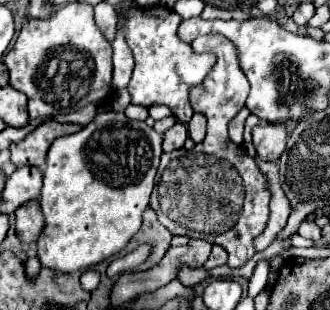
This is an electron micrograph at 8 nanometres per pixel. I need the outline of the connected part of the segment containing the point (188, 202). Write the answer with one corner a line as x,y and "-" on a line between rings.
204,35
190,43
196,53
214,53
216,65
210,69
202,85
192,87
189,100
196,113
204,113
208,119
208,135
196,151
214,155
206,159
178,159
178,151
162,155
156,179
156,195
150,197
150,207
156,211
160,223
172,235
186,235
190,239
204,239
202,229
228,229
220,235
206,233
206,239
222,245
228,251
227,265
244,265
254,251
254,237
262,233
268,221
270,191
268,181
256,167
252,157
244,155
244,149
234,145
228,137
228,121
244,107
250,85
240,71
236,49
222,35

